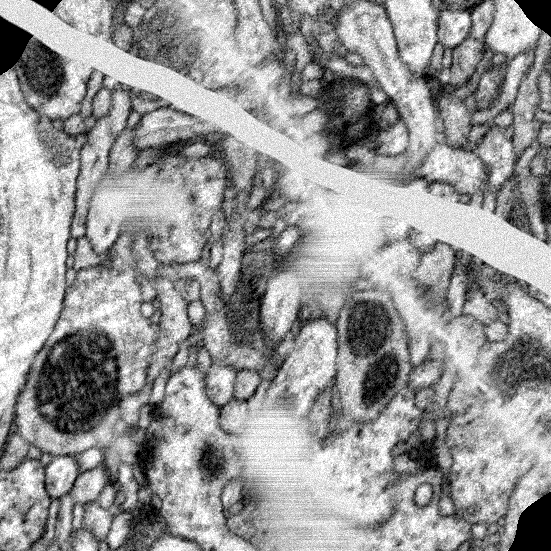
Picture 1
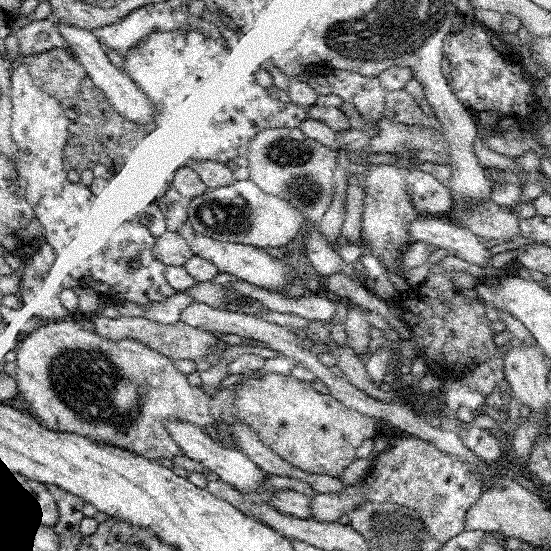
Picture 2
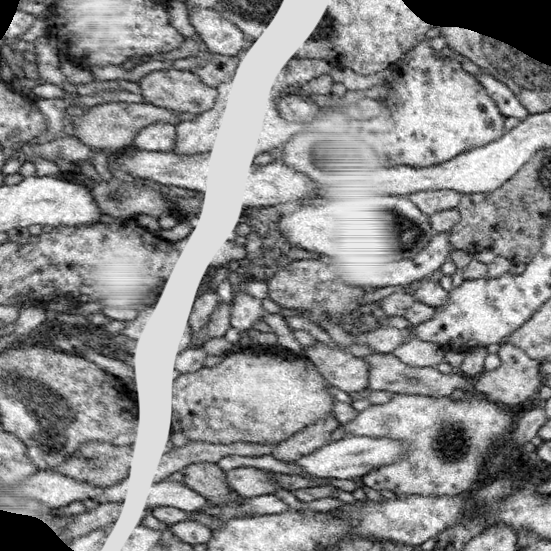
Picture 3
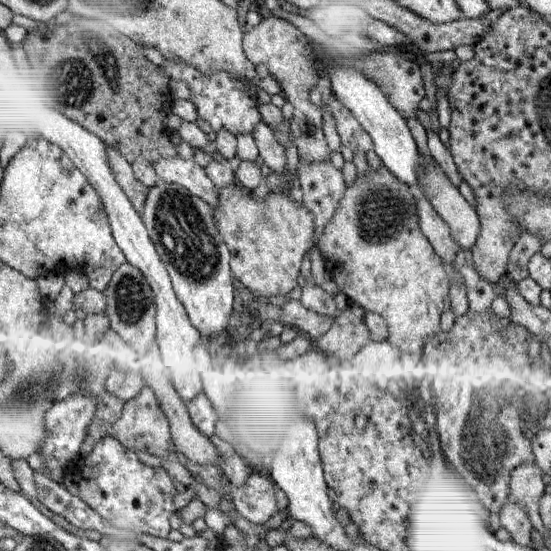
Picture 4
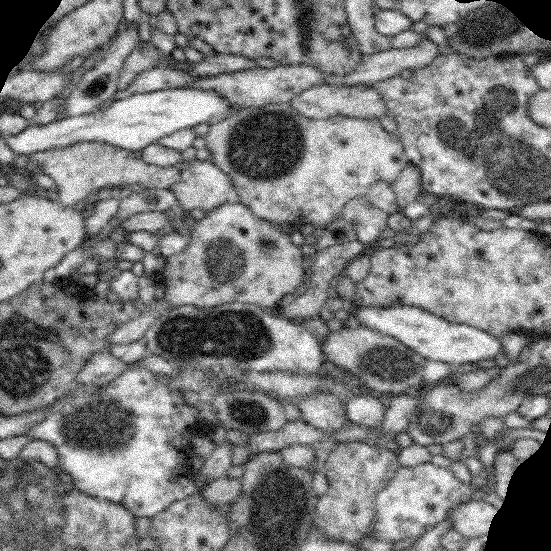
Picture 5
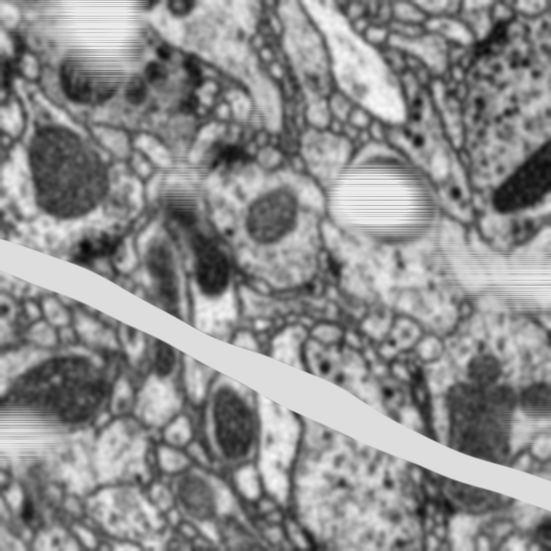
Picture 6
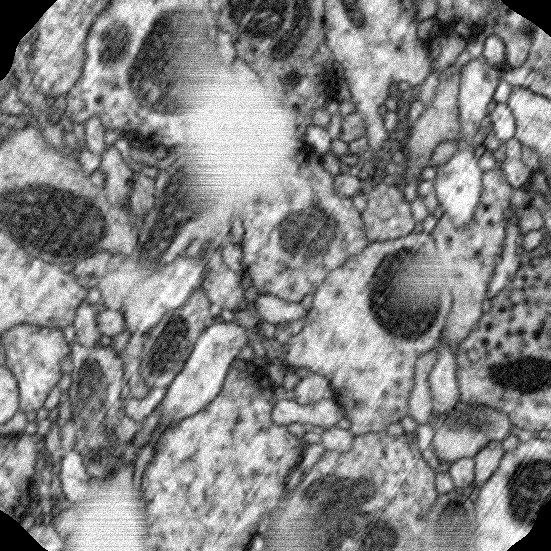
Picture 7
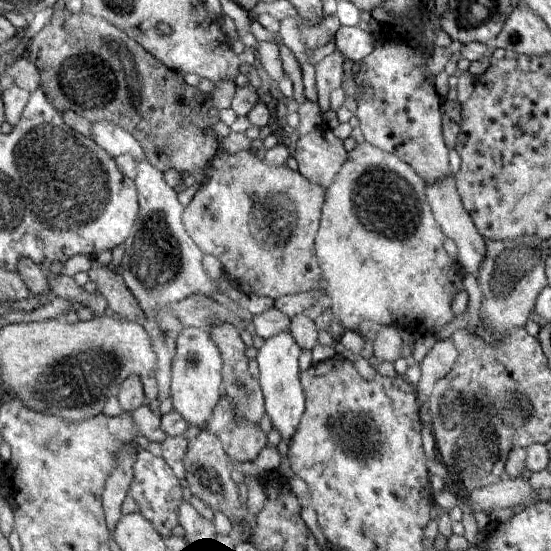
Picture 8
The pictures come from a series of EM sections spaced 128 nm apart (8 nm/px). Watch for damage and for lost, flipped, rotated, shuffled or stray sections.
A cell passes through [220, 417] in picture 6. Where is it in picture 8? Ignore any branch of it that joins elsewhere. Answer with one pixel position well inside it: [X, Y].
[246, 394]

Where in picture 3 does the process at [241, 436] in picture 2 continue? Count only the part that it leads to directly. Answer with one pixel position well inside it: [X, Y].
[101, 465]

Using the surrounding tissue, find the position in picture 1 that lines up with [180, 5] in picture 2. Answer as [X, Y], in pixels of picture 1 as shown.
[427, 530]

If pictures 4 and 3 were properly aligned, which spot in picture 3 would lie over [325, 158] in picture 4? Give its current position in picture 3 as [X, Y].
[382, 384]

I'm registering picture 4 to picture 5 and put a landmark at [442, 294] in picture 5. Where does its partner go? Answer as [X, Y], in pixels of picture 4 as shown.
[338, 436]

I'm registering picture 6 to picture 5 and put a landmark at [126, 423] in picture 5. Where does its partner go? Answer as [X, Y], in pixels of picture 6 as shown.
[83, 192]

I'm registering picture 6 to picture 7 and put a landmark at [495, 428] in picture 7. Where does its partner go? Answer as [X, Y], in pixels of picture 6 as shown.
[545, 243]

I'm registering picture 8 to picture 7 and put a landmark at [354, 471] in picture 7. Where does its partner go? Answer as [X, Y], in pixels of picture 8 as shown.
[462, 373]

